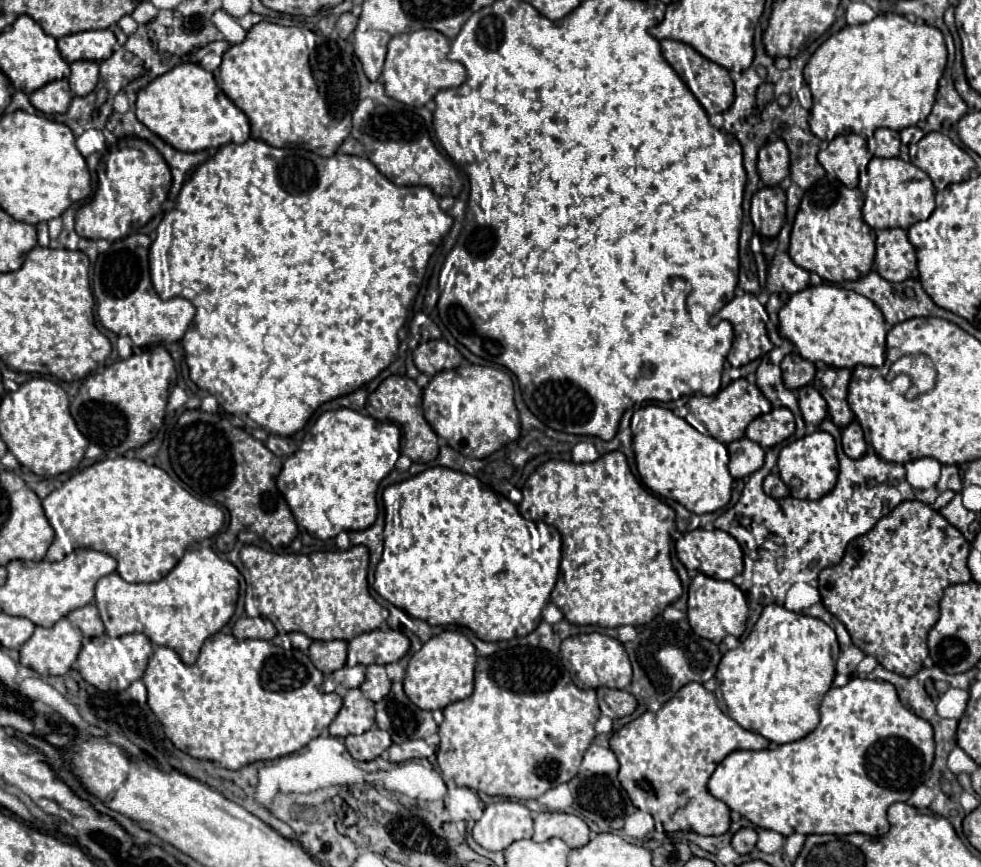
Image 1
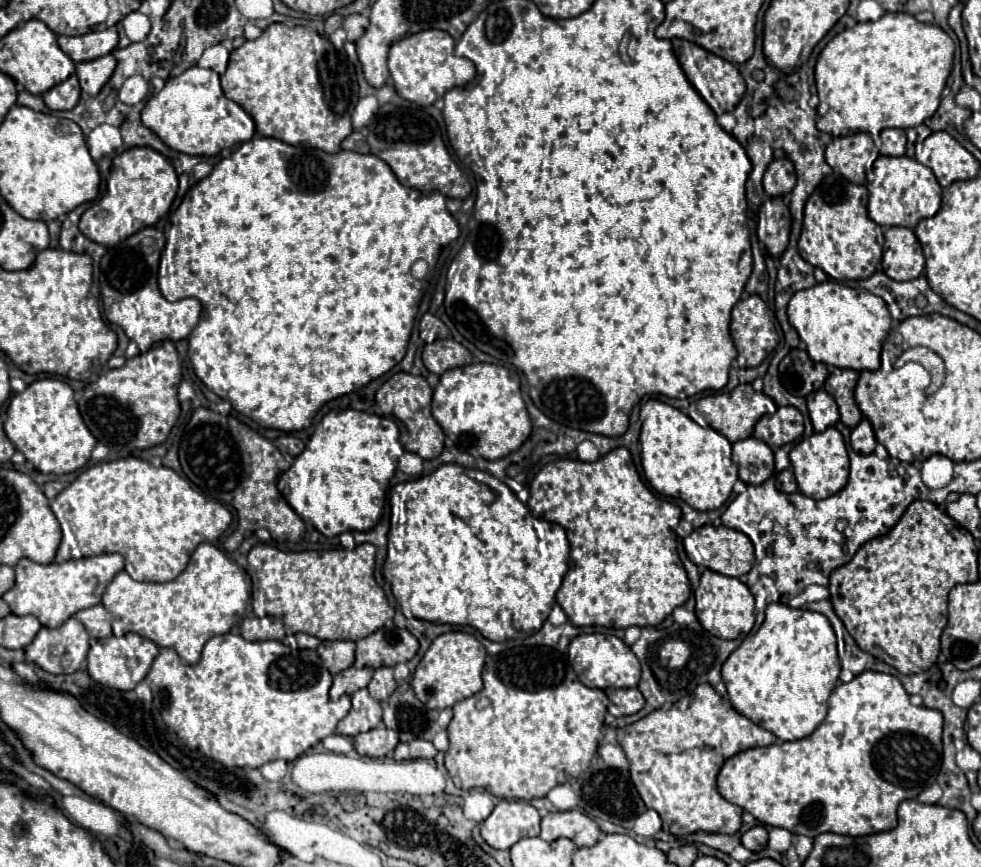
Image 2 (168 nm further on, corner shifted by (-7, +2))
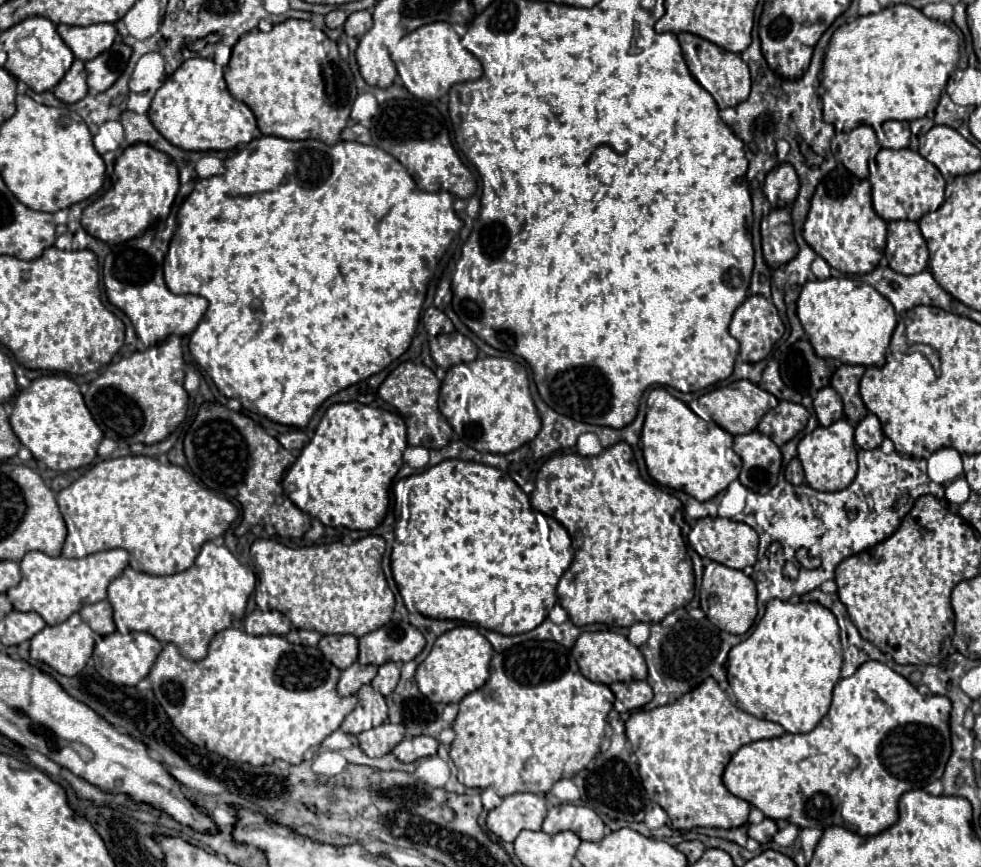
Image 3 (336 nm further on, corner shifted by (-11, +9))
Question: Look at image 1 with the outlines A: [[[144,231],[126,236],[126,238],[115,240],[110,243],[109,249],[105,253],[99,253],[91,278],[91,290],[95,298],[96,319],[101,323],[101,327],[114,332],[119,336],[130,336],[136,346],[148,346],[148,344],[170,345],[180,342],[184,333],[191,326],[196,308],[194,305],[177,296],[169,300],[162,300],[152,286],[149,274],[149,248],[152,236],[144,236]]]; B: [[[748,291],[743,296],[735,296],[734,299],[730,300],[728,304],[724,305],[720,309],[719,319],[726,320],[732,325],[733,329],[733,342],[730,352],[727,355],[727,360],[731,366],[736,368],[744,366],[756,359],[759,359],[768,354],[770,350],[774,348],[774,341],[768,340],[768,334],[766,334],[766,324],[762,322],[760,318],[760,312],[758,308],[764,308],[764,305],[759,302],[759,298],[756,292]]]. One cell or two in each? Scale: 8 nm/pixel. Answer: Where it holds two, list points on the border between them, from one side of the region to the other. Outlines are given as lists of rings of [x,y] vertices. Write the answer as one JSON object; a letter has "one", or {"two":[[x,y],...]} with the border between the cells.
{"A":"one","B":"one"}

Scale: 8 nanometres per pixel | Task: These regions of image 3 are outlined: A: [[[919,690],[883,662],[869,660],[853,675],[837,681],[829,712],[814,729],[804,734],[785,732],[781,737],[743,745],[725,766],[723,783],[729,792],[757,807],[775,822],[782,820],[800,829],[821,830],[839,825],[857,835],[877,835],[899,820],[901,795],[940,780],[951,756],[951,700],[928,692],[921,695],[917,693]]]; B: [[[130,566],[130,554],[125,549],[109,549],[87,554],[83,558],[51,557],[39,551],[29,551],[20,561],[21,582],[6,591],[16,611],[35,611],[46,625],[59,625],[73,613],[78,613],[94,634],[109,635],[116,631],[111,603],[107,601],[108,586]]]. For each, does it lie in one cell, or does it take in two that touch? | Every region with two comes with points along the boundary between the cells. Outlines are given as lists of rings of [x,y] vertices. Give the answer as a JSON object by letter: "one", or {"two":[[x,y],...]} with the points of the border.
{"A":"one","B":{"two":[[106,598],[87,603],[77,611]]}}

